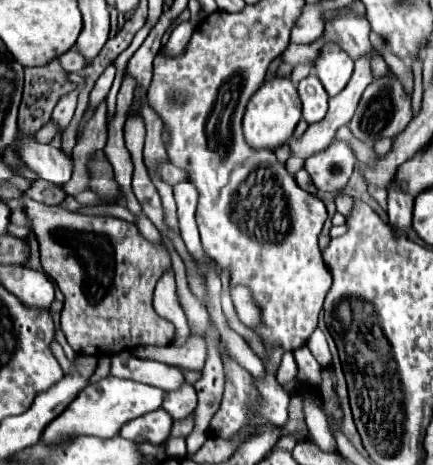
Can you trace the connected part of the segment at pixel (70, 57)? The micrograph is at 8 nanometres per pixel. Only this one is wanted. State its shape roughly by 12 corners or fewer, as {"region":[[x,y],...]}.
{"region":[[75,48],[61,54],[65,72],[81,72],[85,58]]}

